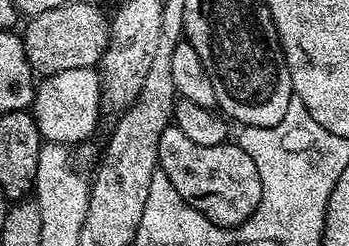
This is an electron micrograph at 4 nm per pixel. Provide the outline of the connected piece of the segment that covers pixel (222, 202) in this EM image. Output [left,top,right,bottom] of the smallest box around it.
[157,126,262,226]

